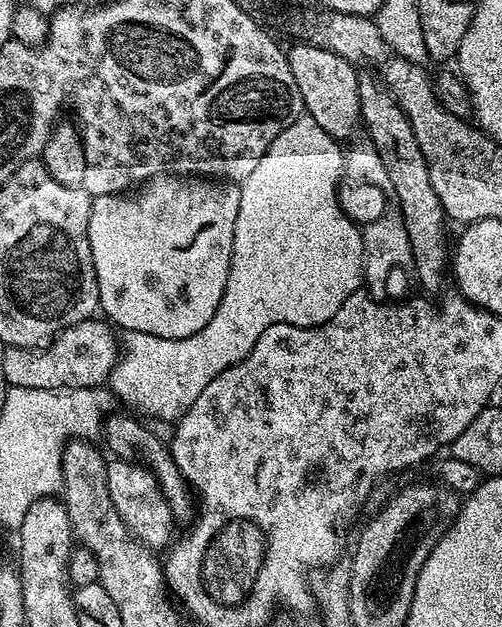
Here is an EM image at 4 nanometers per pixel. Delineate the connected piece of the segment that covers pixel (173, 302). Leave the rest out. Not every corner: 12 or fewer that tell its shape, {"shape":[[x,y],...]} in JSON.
{"shape":[[239,183],[95,197],[99,311],[190,338],[226,290]]}

